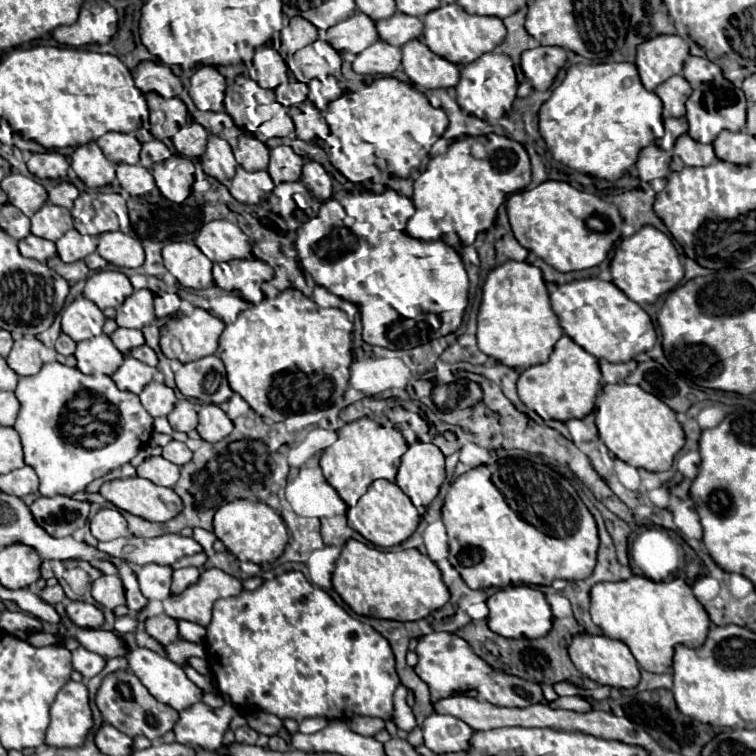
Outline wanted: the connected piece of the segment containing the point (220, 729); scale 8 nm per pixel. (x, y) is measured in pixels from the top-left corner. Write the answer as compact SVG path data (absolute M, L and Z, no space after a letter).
M196 702L190 708L180 710L180 718L174 724L176 742L192 748L218 750L234 714L236 708L230 702L222 706L220 712L212 710L204 702Z

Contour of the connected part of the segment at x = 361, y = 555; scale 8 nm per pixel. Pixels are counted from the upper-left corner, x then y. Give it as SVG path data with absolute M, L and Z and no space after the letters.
M348 540L348 544L344 544L332 574L332 586L356 614L400 622L426 618L450 598L440 570L426 554L420 554L416 548L388 552L358 540Z

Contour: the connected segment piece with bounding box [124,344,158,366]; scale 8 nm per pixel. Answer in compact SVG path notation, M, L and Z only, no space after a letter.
M144 344L144 346L138 346L138 348L132 348L132 350L126 352L124 356L128 356L128 358L136 358L136 360L148 364L148 366L156 366L156 364L158 364L158 358L156 358L154 350L148 348L146 344Z

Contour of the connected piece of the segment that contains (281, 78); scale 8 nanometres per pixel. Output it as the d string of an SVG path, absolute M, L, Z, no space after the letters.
M258 48L254 54L254 66L258 72L256 82L264 89L275 89L288 80L288 66L274 48Z

